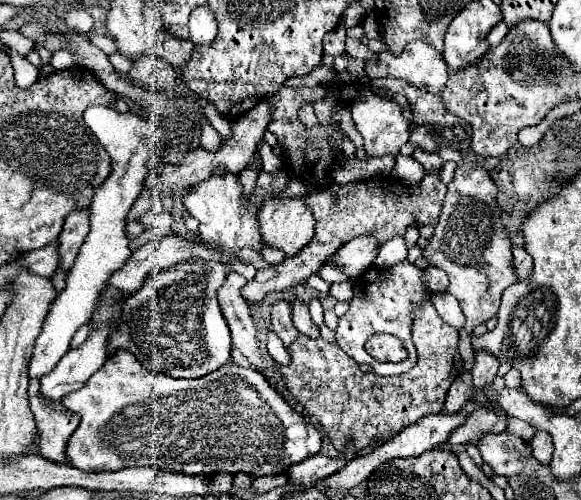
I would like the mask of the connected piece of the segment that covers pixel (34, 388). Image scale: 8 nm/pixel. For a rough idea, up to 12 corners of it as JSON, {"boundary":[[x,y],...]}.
{"boundary":[[40,379],[28,397],[38,423],[40,455],[68,463],[68,437],[80,415],[62,401],[40,397]]}

